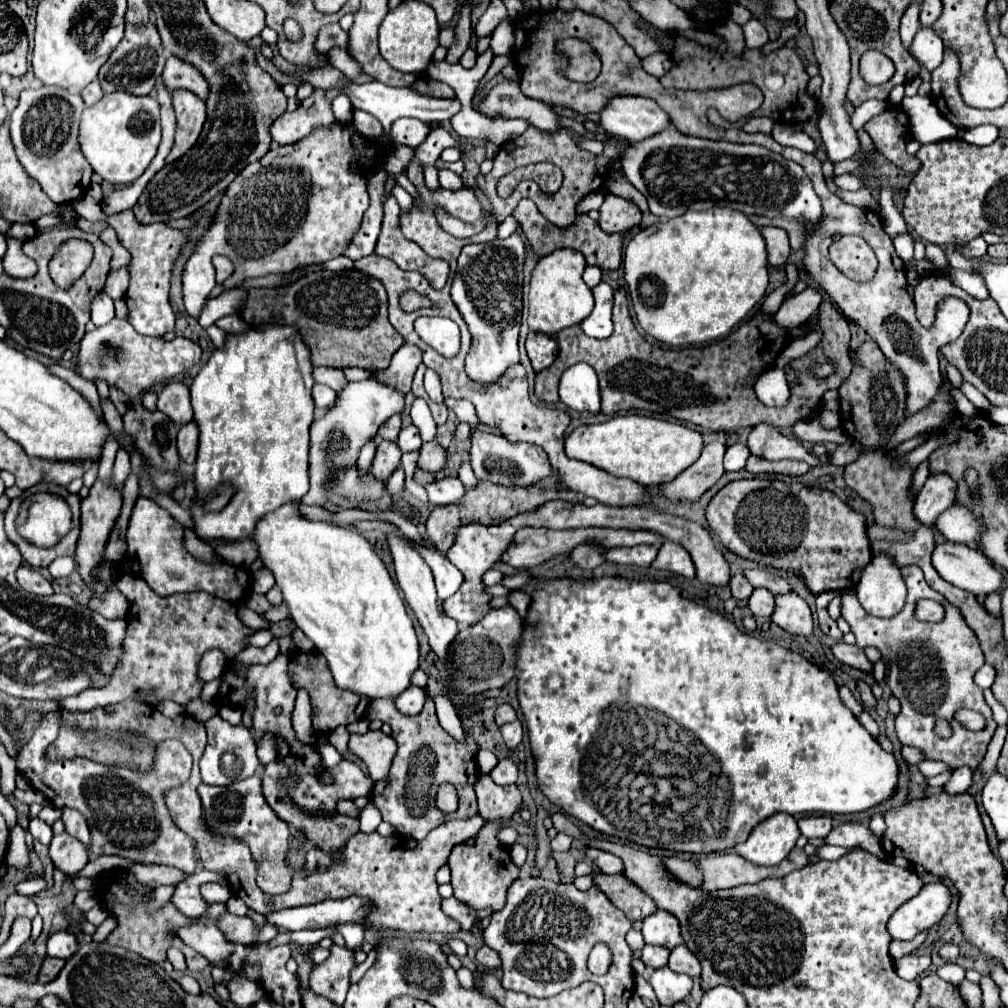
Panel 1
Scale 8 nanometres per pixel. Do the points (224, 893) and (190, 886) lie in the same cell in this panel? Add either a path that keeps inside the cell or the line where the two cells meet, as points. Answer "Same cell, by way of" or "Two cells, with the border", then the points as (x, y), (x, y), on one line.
Two cells, with the border (207, 904), (204, 901), (204, 899), (202, 899), (199, 890), (201, 884), (204, 884), (205, 882), (218, 882), (219, 884), (223, 884), (225, 882)

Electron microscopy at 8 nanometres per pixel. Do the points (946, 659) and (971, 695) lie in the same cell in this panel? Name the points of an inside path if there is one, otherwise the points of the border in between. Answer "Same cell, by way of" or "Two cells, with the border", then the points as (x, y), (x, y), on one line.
Same cell, by way of (956, 680)

